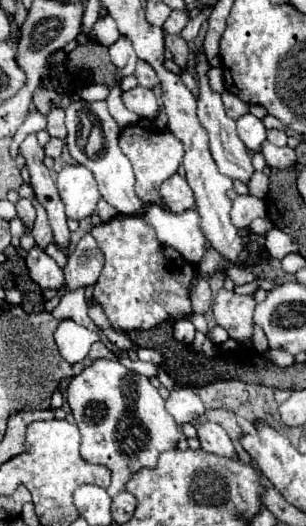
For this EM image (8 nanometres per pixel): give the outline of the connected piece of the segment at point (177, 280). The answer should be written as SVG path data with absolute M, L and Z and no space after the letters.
M120 213L108 223L94 225L90 235L106 259L104 271L94 285L94 301L104 309L114 329L150 329L168 319L188 319L194 313L190 301L194 265L172 247L162 245L146 219Z

